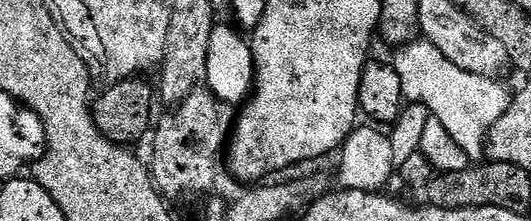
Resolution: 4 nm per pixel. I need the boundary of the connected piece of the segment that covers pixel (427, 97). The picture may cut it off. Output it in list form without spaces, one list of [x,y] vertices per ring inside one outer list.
[[[419,39],[410,45],[404,45],[393,58],[397,75],[401,75],[401,91],[408,102],[423,105],[428,114],[441,122],[445,131],[453,135],[457,147],[469,155],[472,163],[479,163],[485,157],[487,132],[505,115],[509,104],[509,92],[502,85],[502,80],[494,77],[473,75],[461,71],[457,63],[449,63],[437,47]]]

